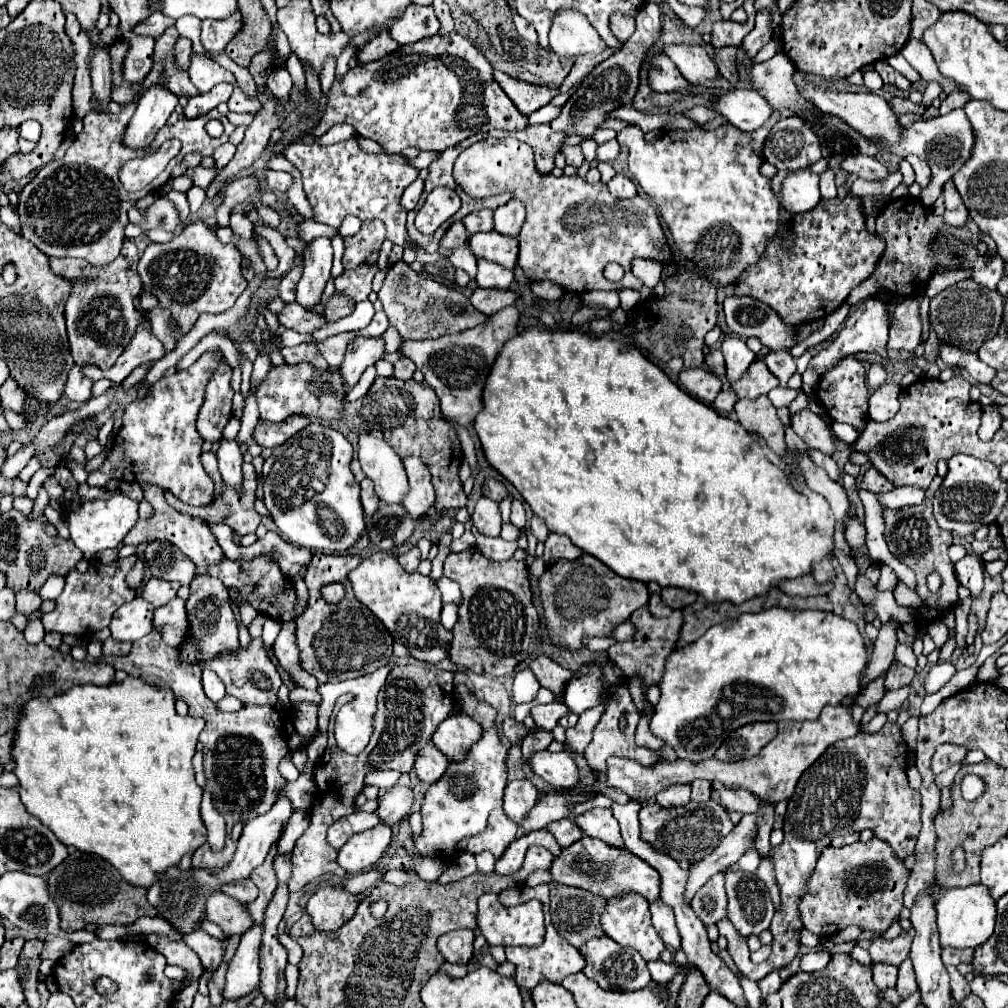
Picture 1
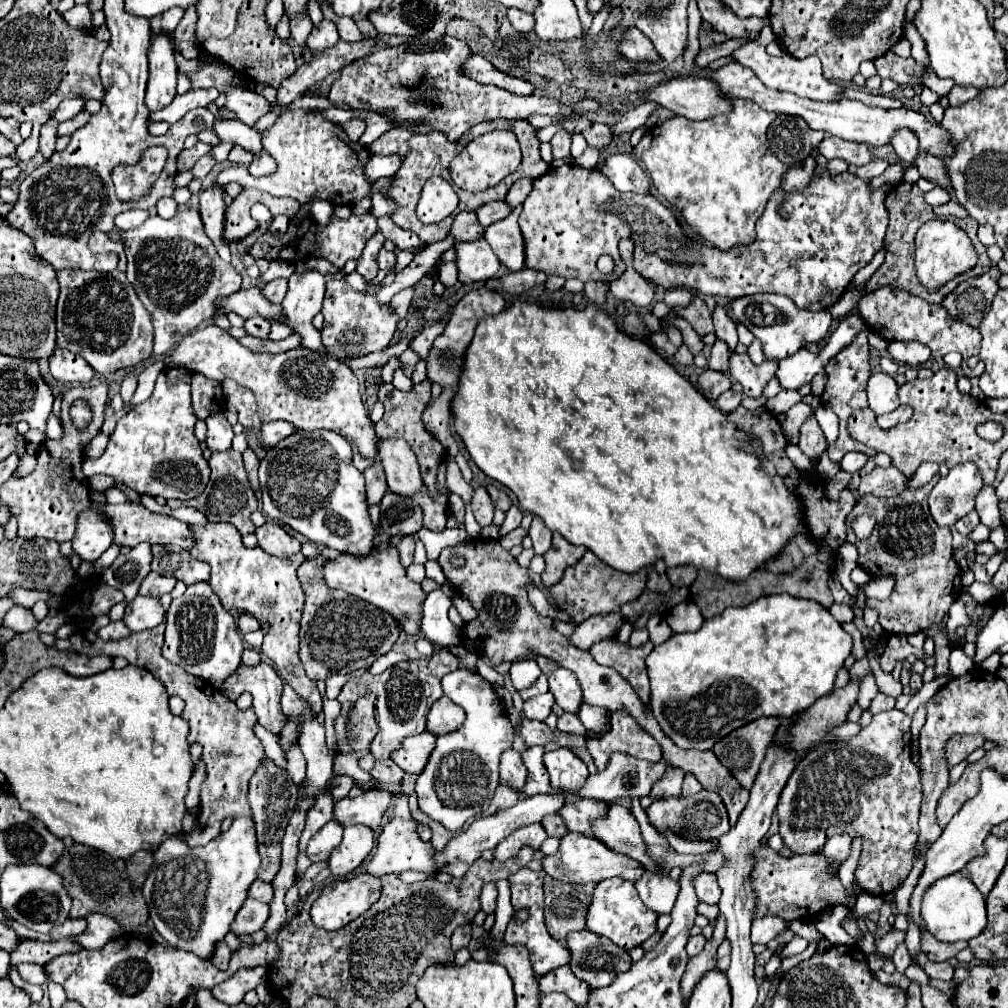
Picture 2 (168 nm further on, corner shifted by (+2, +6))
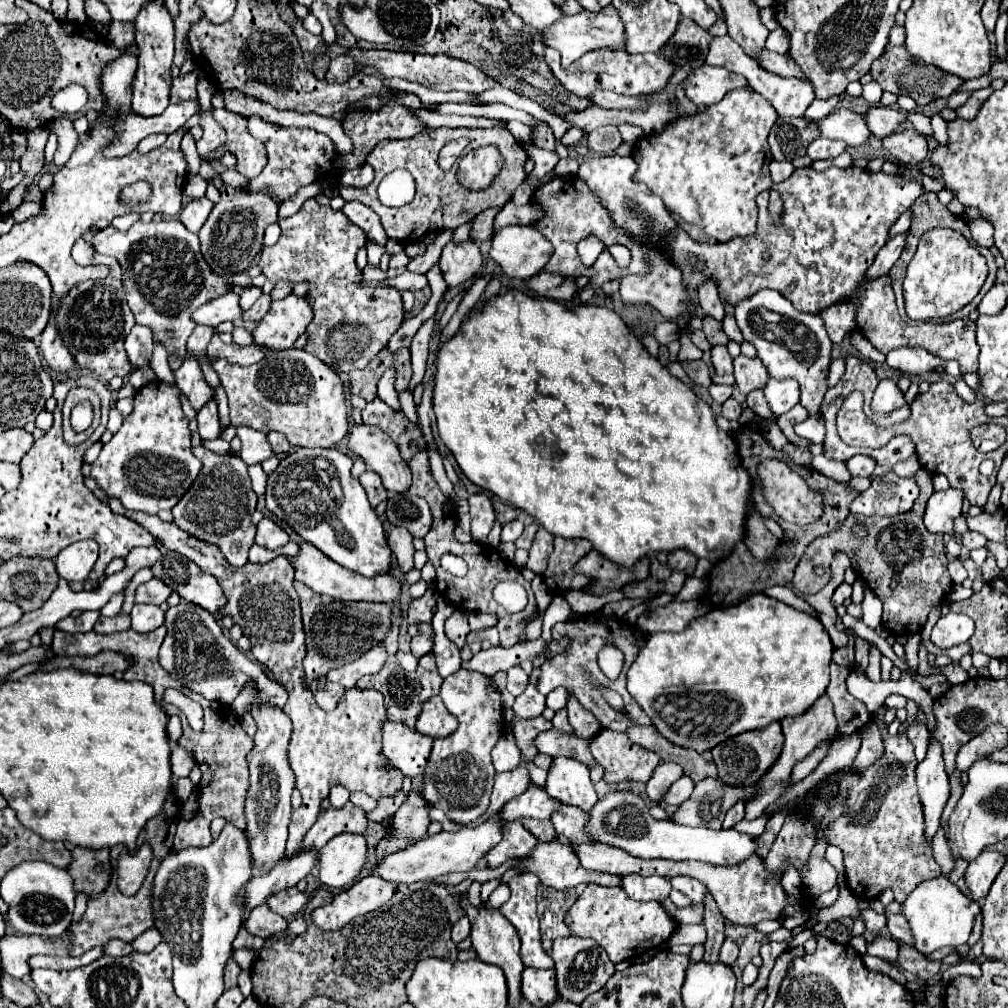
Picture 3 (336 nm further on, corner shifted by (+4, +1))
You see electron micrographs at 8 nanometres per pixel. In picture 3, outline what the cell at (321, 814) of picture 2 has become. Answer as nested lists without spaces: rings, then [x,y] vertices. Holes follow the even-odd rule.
[[[291,887],[291,889],[285,889],[285,891],[279,891],[275,895],[271,895],[267,899],[267,907],[283,917],[293,917],[297,915],[303,905],[309,901],[309,895],[307,893],[301,893],[297,887]]]

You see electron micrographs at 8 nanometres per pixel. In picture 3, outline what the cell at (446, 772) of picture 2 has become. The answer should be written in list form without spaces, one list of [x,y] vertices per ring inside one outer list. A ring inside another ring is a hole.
[[[463,669],[443,679],[441,699],[447,711],[457,717],[459,727],[455,733],[435,739],[433,753],[425,769],[423,797],[433,803],[433,807],[443,809],[455,823],[467,825],[479,819],[489,805],[495,775],[491,749],[501,737],[503,705],[499,691],[493,687],[489,677]]]

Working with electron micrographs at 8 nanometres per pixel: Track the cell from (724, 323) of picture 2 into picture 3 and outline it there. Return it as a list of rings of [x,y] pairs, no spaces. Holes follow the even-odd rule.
[[[711,279],[711,281],[705,281],[699,289],[697,289],[697,295],[699,295],[699,305],[701,305],[701,309],[707,313],[707,315],[711,315],[711,317],[715,317],[717,321],[721,321],[723,319],[723,315],[725,315],[725,309],[723,309],[723,303],[721,303],[721,299],[719,299],[719,293],[717,293],[717,283]]]

